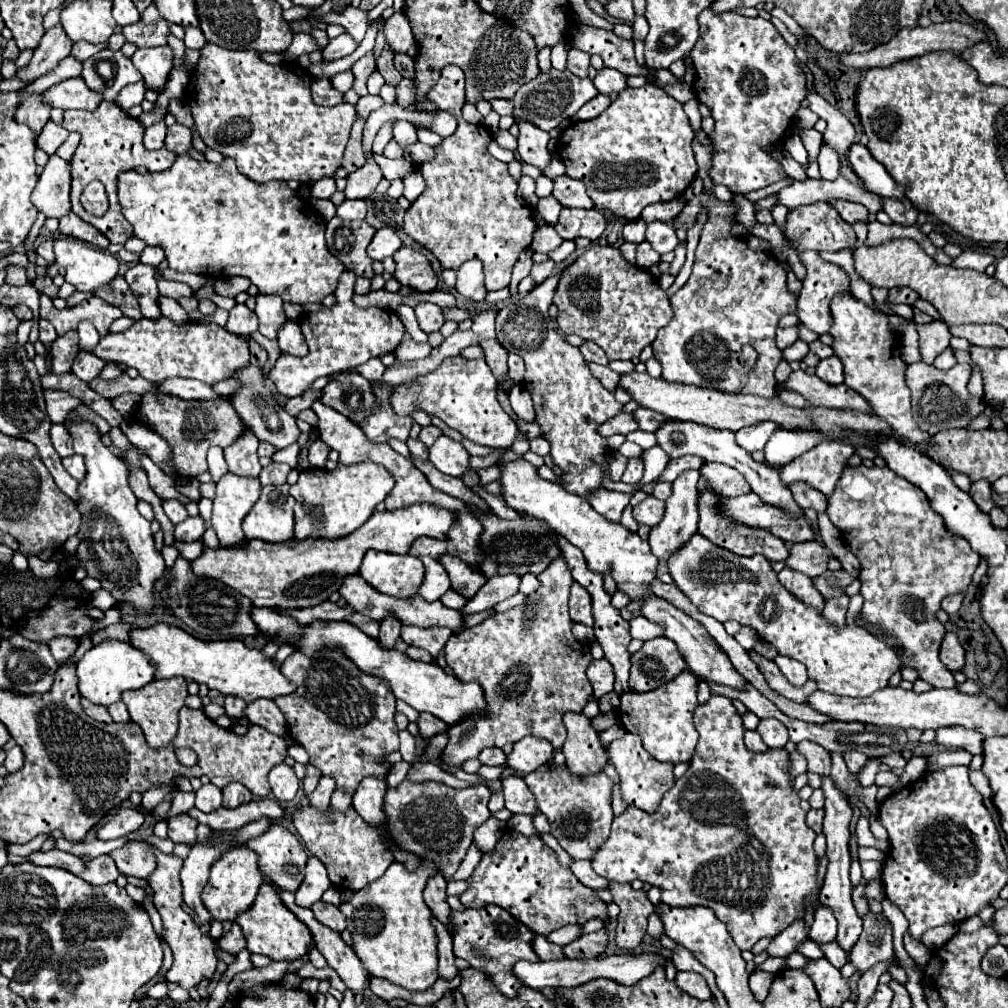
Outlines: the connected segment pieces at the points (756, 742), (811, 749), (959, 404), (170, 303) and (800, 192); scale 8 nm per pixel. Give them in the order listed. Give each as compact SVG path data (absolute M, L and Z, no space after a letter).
M745 731L745 745L747 745L747 749L751 749L751 751L755 751L755 753L765 753L765 751L769 751L767 745L761 741L761 737L759 737L757 731Z
M801 741L801 743L797 743L797 751L807 759L809 771L815 771L819 775L829 775L831 773L829 751L823 749L821 745L817 745L813 741Z
M923 361L907 367L907 387L911 389L913 419L919 425L919 429L931 435L943 429L963 429L973 417L983 413L985 409L983 403L967 393L969 377L971 377L971 367L959 363L947 371L941 371L935 365L925 365Z
M159 295L157 305L159 305L161 313L163 313L165 317L169 317L171 321L177 321L179 325L189 321L189 315L185 313L185 309L183 309L175 299L169 299L169 297L165 297L165 295Z
M837 177L835 181L827 179L811 179L795 181L793 185L779 191L779 203L787 209L795 209L799 205L809 205L815 201L833 201L833 199L847 199L865 205L871 213L881 209L881 201L877 195L871 195L857 185L849 183L845 177Z

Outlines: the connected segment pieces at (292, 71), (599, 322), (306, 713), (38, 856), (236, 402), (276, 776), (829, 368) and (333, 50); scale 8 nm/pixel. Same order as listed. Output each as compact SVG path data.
M207 43L201 49L199 65L187 85L185 101L191 107L195 131L201 135L203 143L223 157L235 159L237 169L255 183L295 179L301 185L313 185L313 181L333 175L335 169L341 167L349 131L355 121L355 107L351 103L319 107L311 101L309 85L311 73L299 63L271 65L265 63L257 51L229 51Z
M593 245L567 267L553 303L559 309L557 329L565 335L573 333L597 343L611 361L639 357L643 347L651 345L657 331L673 317L669 299L659 287L657 277L629 263L623 253L611 245Z
M319 651L315 657L307 657L303 653L291 653L285 663L281 665L281 673L297 685L295 693L275 697L275 705L287 719L289 735L295 743L299 743L311 759L321 775L333 777L337 789L353 795L357 785L365 777L381 777L387 779L391 771L391 763L383 761L389 753L399 751L399 729L395 725L395 709L387 711L387 685L385 683L371 683L371 675L359 671L345 655L339 651Z
M51 849L47 853L37 851L37 853L29 855L29 861L35 863L35 865L55 865L55 867L67 869L75 875L81 875L85 871L85 863L79 857L75 857L71 853L65 853L65 851L59 851L59 849Z
M249 365L249 367L245 367L243 371L239 371L235 377L241 379L243 387L241 387L235 395L231 395L231 397L233 397L233 407L235 407L235 411L243 417L243 421L255 431L257 439L271 443L275 449L285 449L287 445L295 443L297 437L301 435L299 427L295 425L295 417L291 417L289 413L285 413L285 411L281 409L279 401L275 401L275 399L271 397L271 391L265 389L263 371L261 371L259 367Z
M285 763L277 765L269 773L269 783L271 783L273 795L277 797L277 801L293 801L299 789L299 779L295 777L293 769Z
M831 355L827 359L821 359L817 369L815 369L817 377L831 383L831 385L837 385L837 383L843 383L843 365L839 361L839 357Z
M343 33L343 35L339 35L327 43L327 47L323 49L323 59L325 61L337 61L337 59L353 53L355 49L357 49L357 43L353 41L353 37L349 33Z

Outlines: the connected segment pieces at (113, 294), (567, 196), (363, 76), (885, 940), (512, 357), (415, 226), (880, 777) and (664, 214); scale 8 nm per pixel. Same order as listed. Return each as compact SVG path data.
M121 275L113 283L109 283L109 287L103 287L103 289L93 291L93 295L99 295L107 303L113 303L115 307L119 307L125 317L141 319L141 311L139 311L137 299L131 295L131 289L129 289L127 281Z
M567 175L555 177L553 179L555 189L553 197L563 205L563 207L581 207L581 209L593 209L593 201L585 193L585 185L577 179L569 179Z
M373 51L367 53L365 57L361 57L361 59L351 67L351 71L353 71L353 75L355 75L355 81L353 81L353 87L351 87L351 89L353 89L357 95L367 95L369 91L365 89L365 85L367 85L369 75L375 71Z
M873 913L865 915L863 933L849 957L859 973L865 973L865 969L871 969L875 963L887 963L888 971L893 979L903 985L907 981L904 969L894 964L891 925L885 919L885 915L873 915Z
M509 353L509 375L515 381L521 381L523 379L523 373L525 373L525 361L519 355Z
M455 65L444 67L425 101L437 105L439 111L451 113L457 119L457 131L433 147L433 161L417 165L427 181L427 189L405 211L403 231L429 249L443 269L457 271L465 261L479 259L485 265L485 287L489 291L509 287L513 265L521 251L531 245L537 229L533 213L515 199L517 181L507 173L507 165L487 151L493 135L483 125L467 123L461 115L465 103L465 73Z
M879 771L877 773L877 777L875 777L875 785L887 785L887 787L891 787L891 789L895 789L897 787L897 781L899 781L899 777L897 775L893 775L891 771L887 771L887 773L883 773L883 771Z
M685 197L673 199L669 203L657 203L653 207L647 207L641 217L645 223L653 223L653 221L665 221L665 223L673 223L675 217L681 213L681 209L685 207Z

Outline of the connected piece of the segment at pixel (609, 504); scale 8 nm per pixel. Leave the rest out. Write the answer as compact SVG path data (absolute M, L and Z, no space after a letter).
M603 489L603 493L595 493L593 499L589 499L589 503L593 505L595 511L599 511L601 515L605 515L607 519L613 519L613 521L619 521L625 505L629 503L631 495L623 495L623 493L617 493L617 491L609 491L609 489Z

